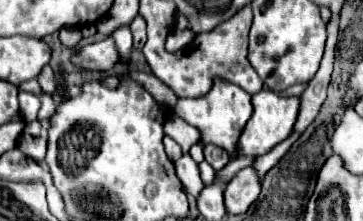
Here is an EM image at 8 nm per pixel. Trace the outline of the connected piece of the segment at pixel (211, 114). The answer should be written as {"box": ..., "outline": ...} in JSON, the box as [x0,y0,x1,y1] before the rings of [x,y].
{"box":[176,77,252,159],"outline":[[[214,77],[212,89],[206,95],[194,97],[194,99],[178,99],[176,113],[186,123],[190,123],[192,127],[196,127],[200,131],[202,143],[214,143],[214,145],[226,149],[232,159],[236,159],[238,157],[238,137],[240,137],[246,121],[252,115],[252,103],[250,103],[250,95],[244,89],[240,89],[238,85],[234,85],[226,79]]]}

